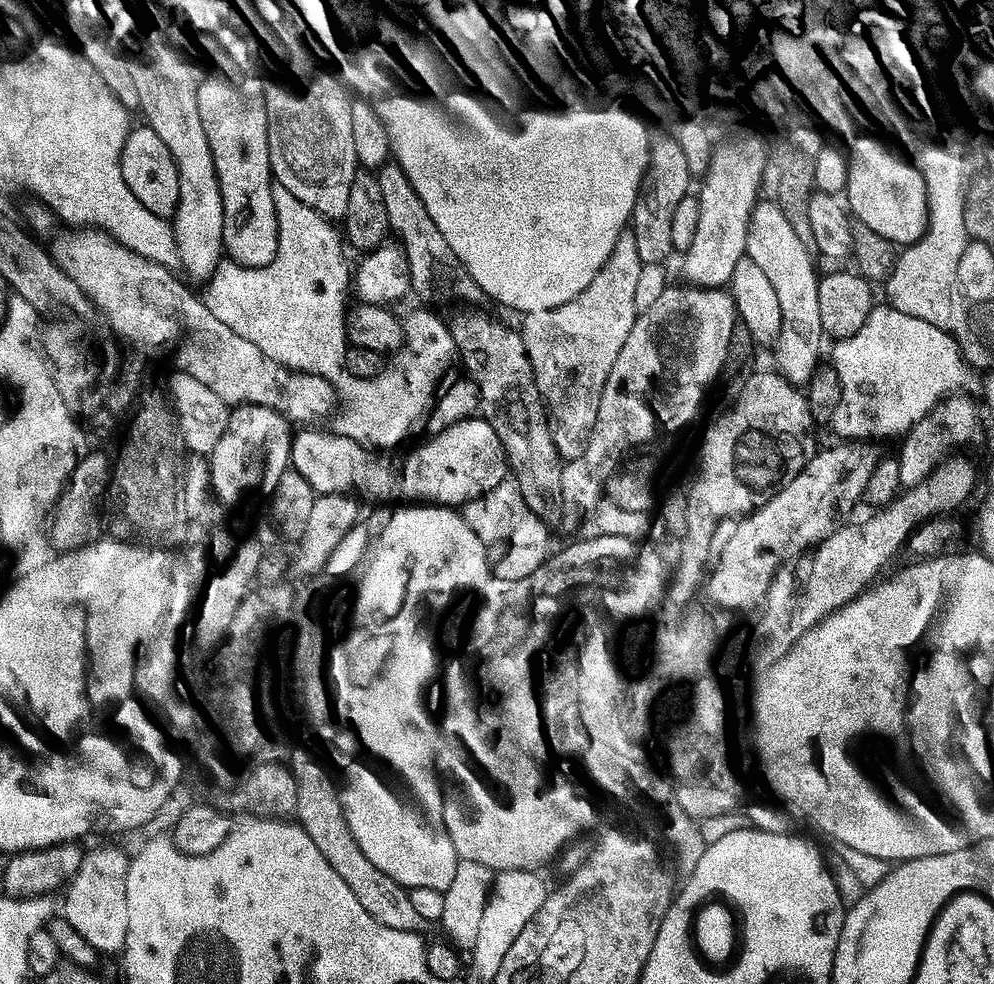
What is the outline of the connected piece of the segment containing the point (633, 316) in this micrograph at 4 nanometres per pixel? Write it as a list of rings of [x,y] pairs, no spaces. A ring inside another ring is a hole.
[[[629,230],[614,246],[614,254],[602,266],[598,278],[578,298],[566,302],[566,306],[530,312],[523,317],[526,350],[548,409],[554,442],[565,462],[586,453],[603,390],[638,317],[638,293],[644,272],[646,265],[638,258],[638,242]]]

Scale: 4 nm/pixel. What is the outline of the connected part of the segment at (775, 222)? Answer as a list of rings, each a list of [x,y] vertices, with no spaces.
[[[762,200],[751,216],[746,255],[752,264],[765,271],[781,308],[782,328],[774,346],[775,367],[791,384],[807,387],[821,365],[820,352],[823,342],[826,342],[818,303],[820,276],[814,270],[811,249],[794,233],[791,217],[782,214],[775,201]]]

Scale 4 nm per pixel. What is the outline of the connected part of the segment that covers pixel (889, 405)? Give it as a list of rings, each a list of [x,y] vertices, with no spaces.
[[[891,306],[873,308],[870,318],[866,318],[866,326],[862,326],[854,338],[839,341],[835,347],[830,364],[841,379],[842,402],[830,428],[844,442],[879,442],[887,436],[907,436],[936,405],[953,394],[963,393],[973,376],[960,355],[955,336],[930,322],[922,322],[922,318],[910,318],[910,314],[902,314]]]

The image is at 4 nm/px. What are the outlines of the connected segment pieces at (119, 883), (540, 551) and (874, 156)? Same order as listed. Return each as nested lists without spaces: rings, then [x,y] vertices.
[[[112,846],[87,851],[78,874],[67,887],[64,908],[62,904],[62,916],[64,916],[71,928],[90,946],[104,954],[121,955],[124,951],[128,931],[124,929],[124,915],[128,913],[126,902],[126,890],[129,884],[130,856]]]
[[[505,482],[481,500],[472,501],[462,515],[478,534],[482,546],[488,548],[488,561],[502,579],[531,581],[531,576],[547,562],[550,529],[530,510],[517,483]]]
[[[861,139],[853,144],[856,145],[850,151],[846,189],[846,204],[851,215],[891,244],[914,246],[928,231],[928,188],[924,179],[913,167],[901,163],[888,144]]]

